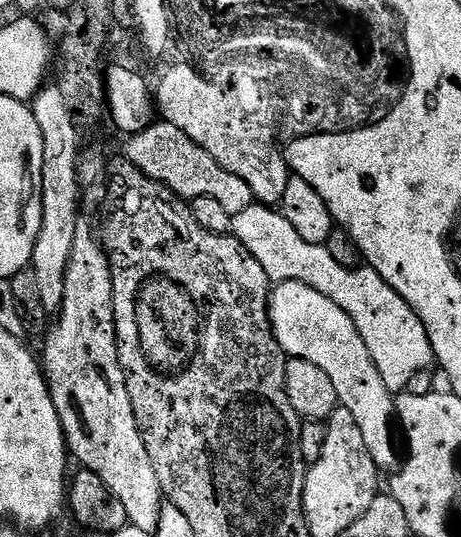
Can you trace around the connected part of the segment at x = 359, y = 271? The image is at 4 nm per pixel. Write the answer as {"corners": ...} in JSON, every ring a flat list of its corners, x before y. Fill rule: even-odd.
{"corners":[[261,203,249,205,230,219,232,236,264,267,271,282,299,281,320,295,328,295,356,323,368,355,376,363,380,375,391,391,405,391,412,375,425,373,435,364,434,348,422,321,400,294,388,287,376,270,369,267,349,269,340,267,325,245,304,243,277,208]]}

